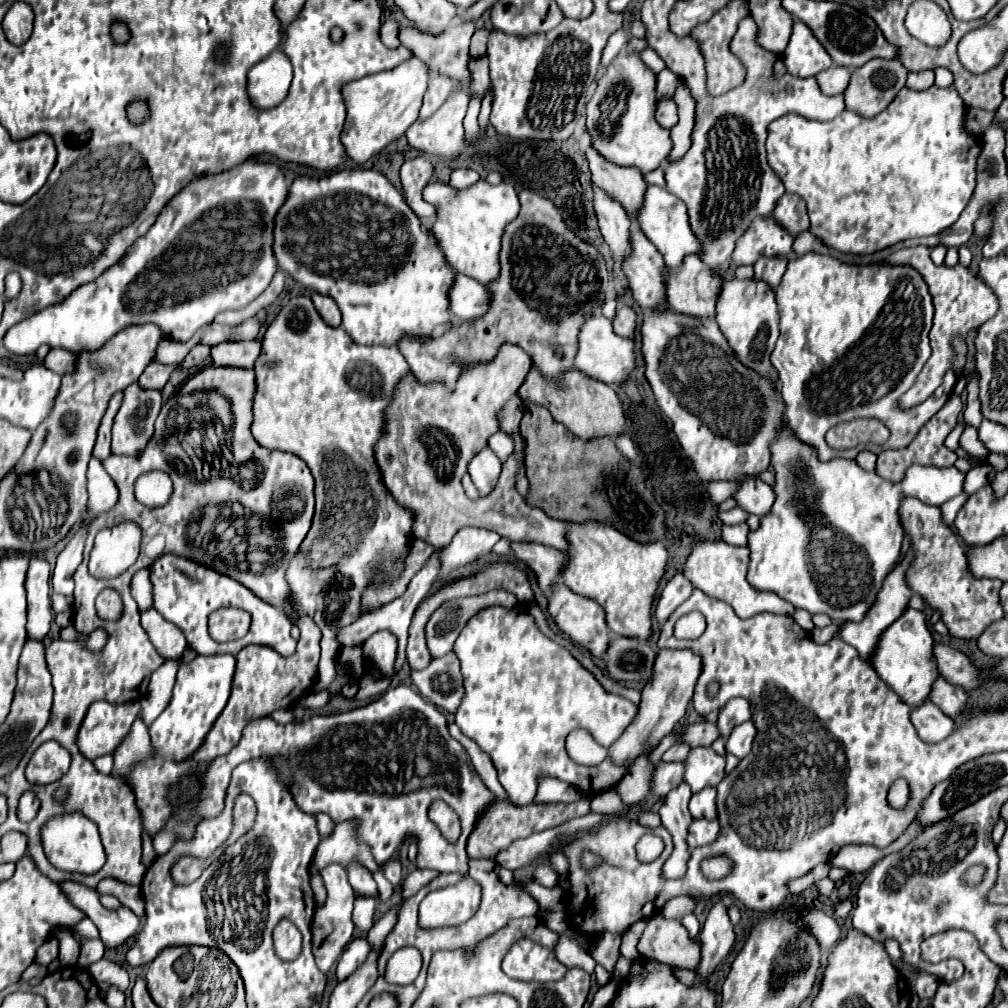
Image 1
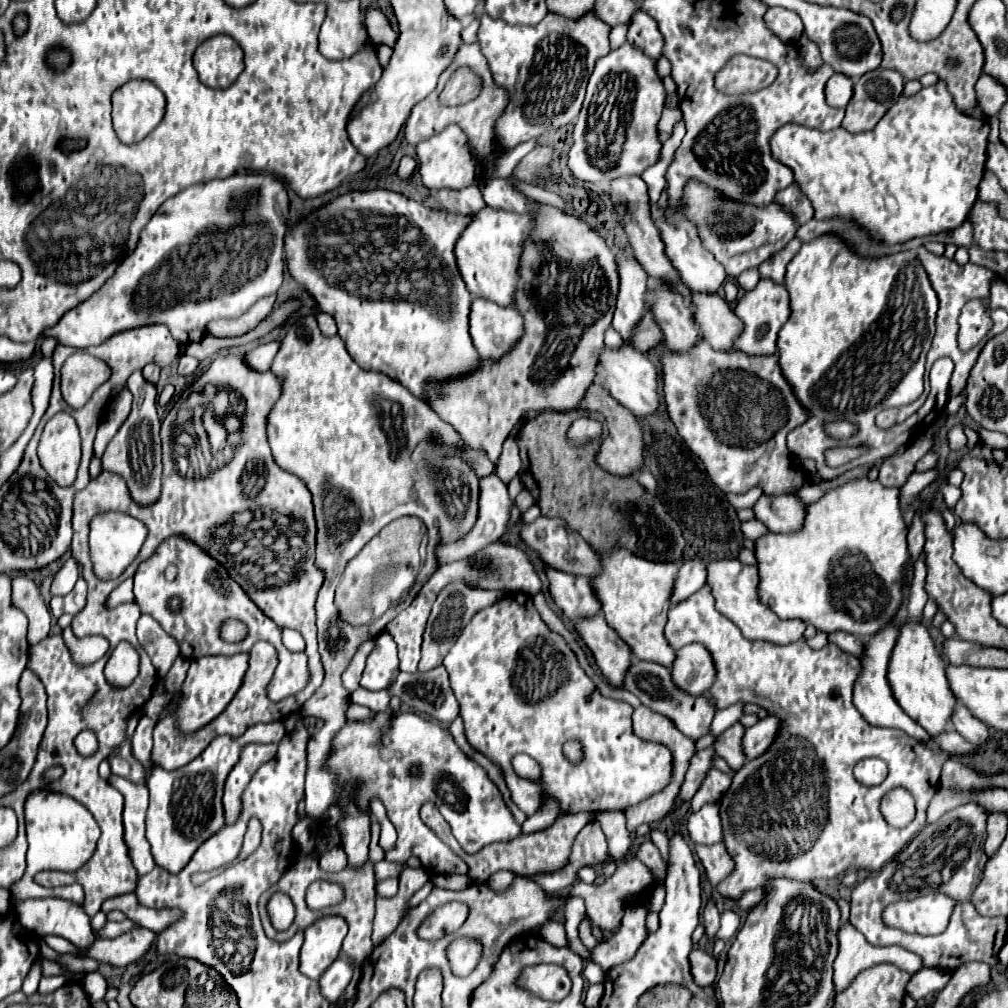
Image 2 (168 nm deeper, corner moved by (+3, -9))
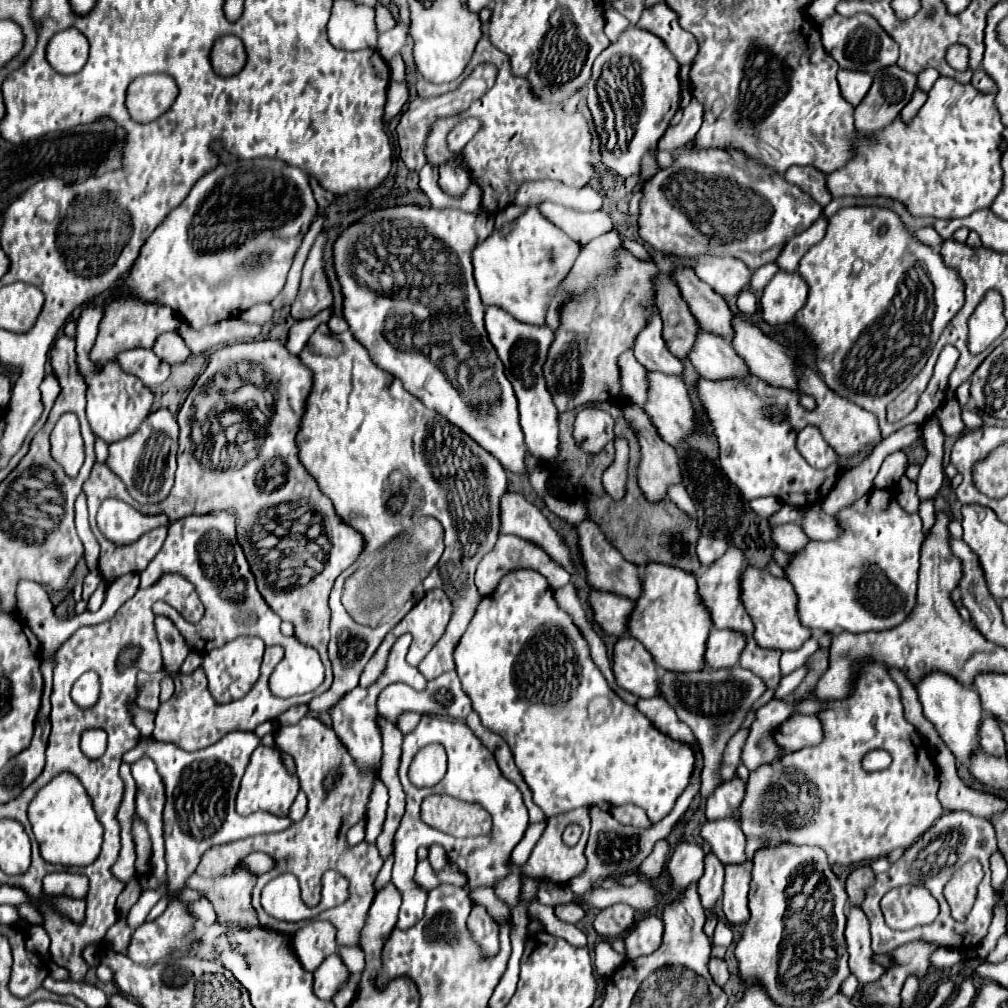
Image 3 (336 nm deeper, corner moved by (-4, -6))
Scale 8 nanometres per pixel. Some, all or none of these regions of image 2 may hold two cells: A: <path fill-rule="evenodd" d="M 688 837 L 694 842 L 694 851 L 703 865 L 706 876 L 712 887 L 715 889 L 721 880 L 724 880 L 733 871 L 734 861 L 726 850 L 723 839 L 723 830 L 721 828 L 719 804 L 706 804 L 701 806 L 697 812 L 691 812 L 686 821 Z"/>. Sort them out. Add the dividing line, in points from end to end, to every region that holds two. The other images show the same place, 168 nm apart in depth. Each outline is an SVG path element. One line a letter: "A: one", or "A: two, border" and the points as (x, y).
A: two, border (721, 842), (718, 841), (712, 844), (694, 843)

